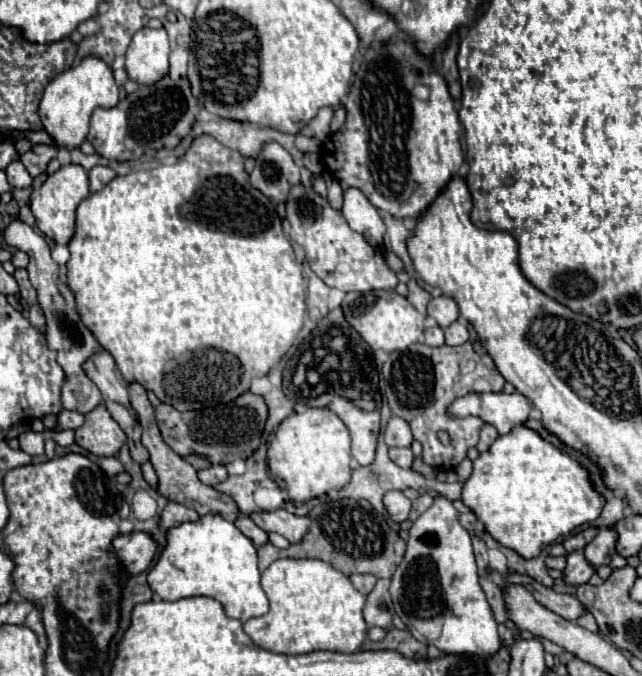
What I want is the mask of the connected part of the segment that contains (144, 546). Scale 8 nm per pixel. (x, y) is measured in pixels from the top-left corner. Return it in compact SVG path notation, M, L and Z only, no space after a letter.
M131 532L113 538L113 548L117 550L117 558L121 558L121 564L125 566L125 574L135 576L149 568L157 544L147 532Z

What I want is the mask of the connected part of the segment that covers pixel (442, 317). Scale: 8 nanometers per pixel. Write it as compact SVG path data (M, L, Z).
M437 296L429 302L427 306L427 312L431 318L435 318L435 322L441 326L441 328L447 328L449 324L453 324L459 316L459 306L453 298L447 298L447 296Z

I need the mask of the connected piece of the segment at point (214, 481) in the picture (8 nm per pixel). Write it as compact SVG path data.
M211 466L211 468L205 468L205 470L201 470L199 472L199 480L203 482L203 484L209 484L209 486L217 486L219 482L223 482L225 478L229 476L229 472L227 472L227 466Z

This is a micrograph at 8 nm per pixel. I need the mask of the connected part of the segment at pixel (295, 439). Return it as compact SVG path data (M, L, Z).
M309 408L303 414L291 414L277 428L267 450L271 480L289 492L289 500L299 506L329 490L343 488L351 478L351 438L347 426L327 408Z

